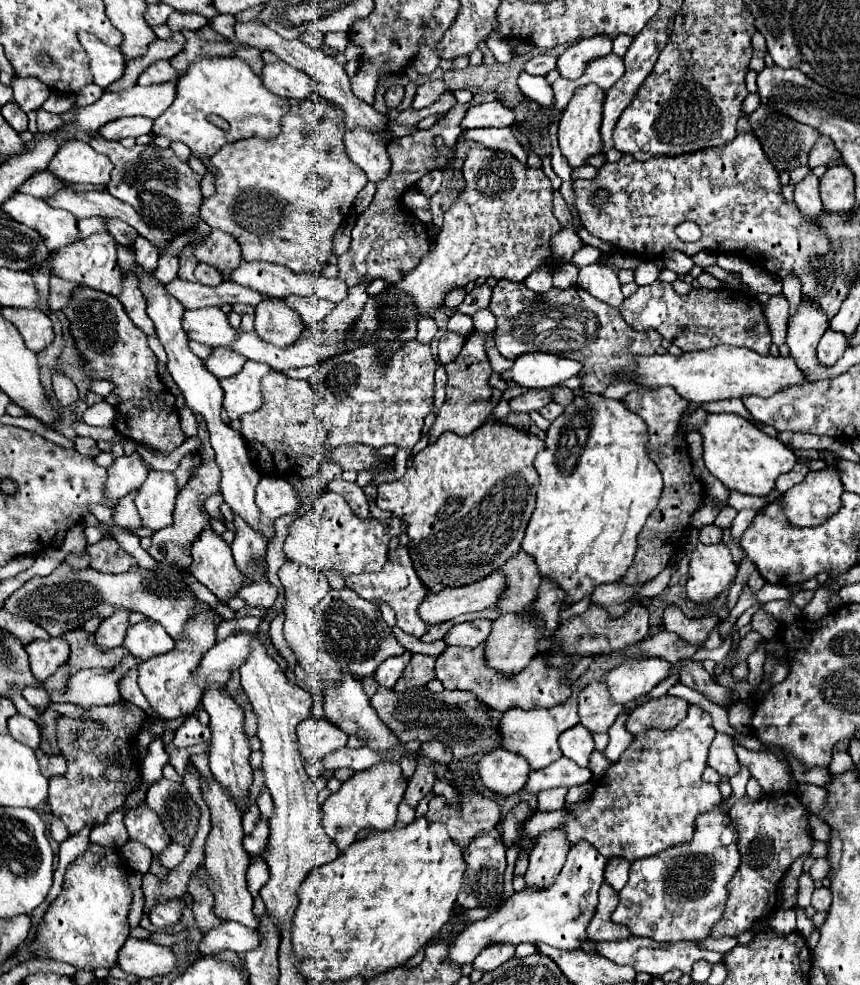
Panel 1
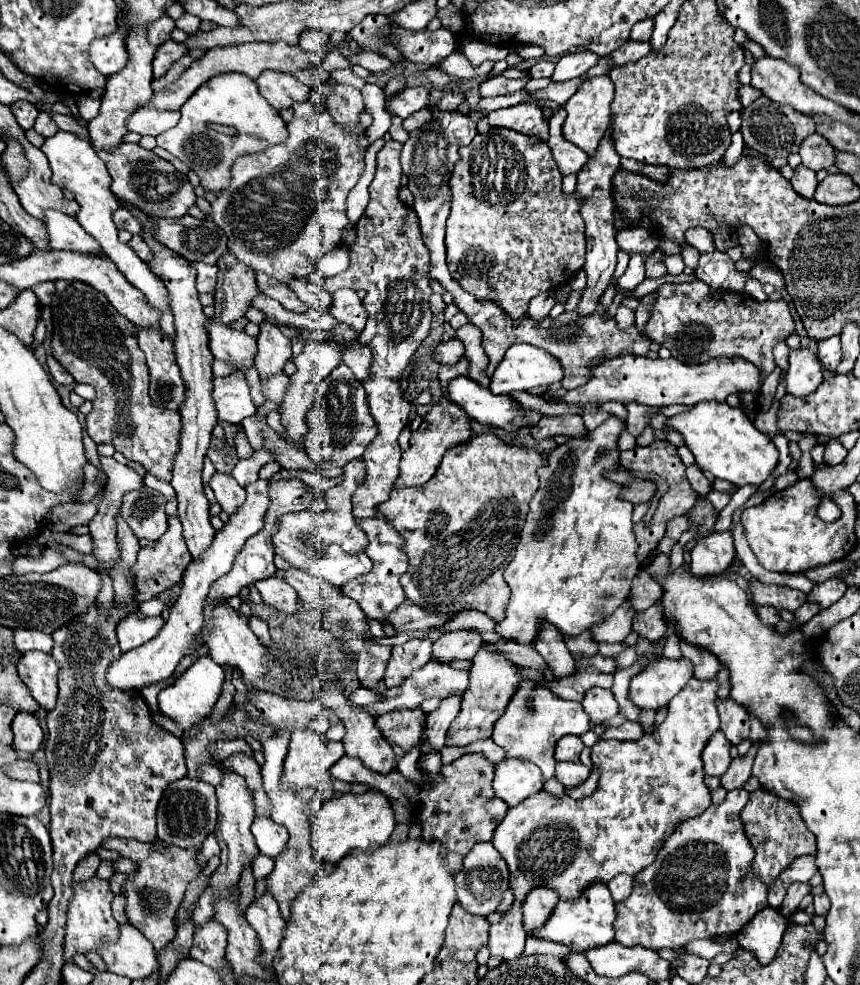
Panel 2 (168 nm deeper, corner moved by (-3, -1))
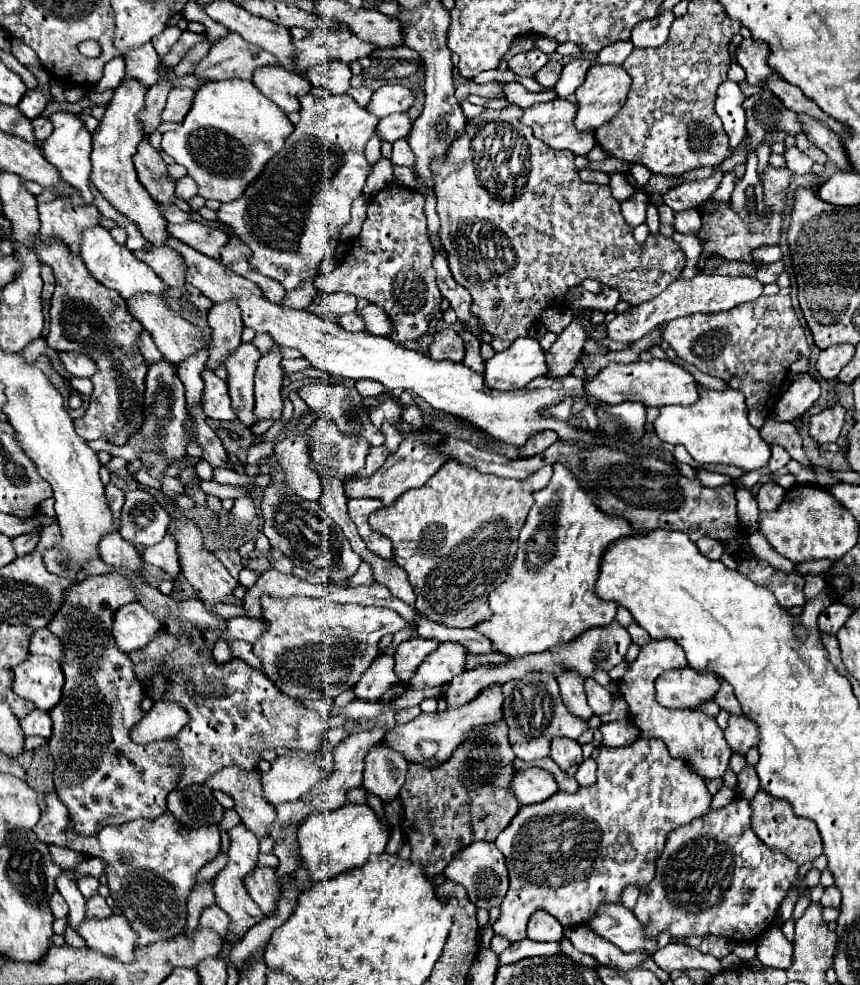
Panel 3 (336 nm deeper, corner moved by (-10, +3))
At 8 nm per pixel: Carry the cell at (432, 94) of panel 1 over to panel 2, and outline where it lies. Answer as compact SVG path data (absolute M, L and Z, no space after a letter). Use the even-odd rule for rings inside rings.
M410 87L410 89L404 89L396 95L392 95L390 99L386 99L386 111L390 115L398 115L400 119L406 119L412 113L416 113L418 109L426 107L426 101L428 101L426 87Z

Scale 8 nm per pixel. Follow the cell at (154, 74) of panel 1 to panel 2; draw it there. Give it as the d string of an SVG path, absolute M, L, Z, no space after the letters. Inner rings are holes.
M166 41L164 45L160 45L158 51L156 51L156 57L152 61L152 65L154 65L154 77L164 77L166 71L170 69L170 65L174 61L178 61L186 53L188 53L188 49L184 49L184 45L176 43L176 41Z

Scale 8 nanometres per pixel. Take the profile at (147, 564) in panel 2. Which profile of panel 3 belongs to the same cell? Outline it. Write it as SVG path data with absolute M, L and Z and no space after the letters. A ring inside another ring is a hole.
M145 567L139 569L119 569L115 573L85 577L81 583L67 593L61 613L51 621L49 631L57 635L63 643L61 667L65 673L63 697L49 711L53 721L53 735L49 739L49 751L55 761L53 781L61 803L69 809L71 831L79 835L97 835L105 825L123 825L137 819L153 821L167 811L167 795L175 789L183 775L183 765L179 745L175 739L161 739L153 743L135 743L129 733L143 719L141 701L145 699L143 685L135 677L133 663L127 653L123 653L113 637L113 617L119 607L135 603L137 593L129 577L145 579Z

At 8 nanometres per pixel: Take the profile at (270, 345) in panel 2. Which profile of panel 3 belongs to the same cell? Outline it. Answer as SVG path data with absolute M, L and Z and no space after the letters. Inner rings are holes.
M273 343L271 351L263 355L257 363L255 373L255 413L259 419L281 419L283 399L281 399L281 381L283 381L283 367L281 367L281 347Z

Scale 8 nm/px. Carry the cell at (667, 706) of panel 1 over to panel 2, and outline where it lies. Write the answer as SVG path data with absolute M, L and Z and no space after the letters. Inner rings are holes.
M624 721L620 727L614 729L606 729L602 733L602 739L618 739L618 741L632 741L644 735L644 729L640 723L636 721Z

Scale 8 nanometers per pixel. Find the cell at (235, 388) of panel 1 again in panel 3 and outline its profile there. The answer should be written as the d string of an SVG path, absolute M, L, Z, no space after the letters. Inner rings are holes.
M211 369L203 371L205 391L203 391L203 413L209 419L219 421L235 421L237 415L231 409L231 397L227 389L227 381L219 379Z

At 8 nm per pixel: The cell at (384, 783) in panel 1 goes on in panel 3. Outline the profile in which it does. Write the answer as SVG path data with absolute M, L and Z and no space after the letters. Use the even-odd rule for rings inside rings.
M345 803L343 807L329 813L309 815L307 821L303 821L303 825L297 831L301 857L313 881L327 881L343 871L363 865L369 855L383 853L389 839L391 831L383 823L383 819L369 805L357 803Z

